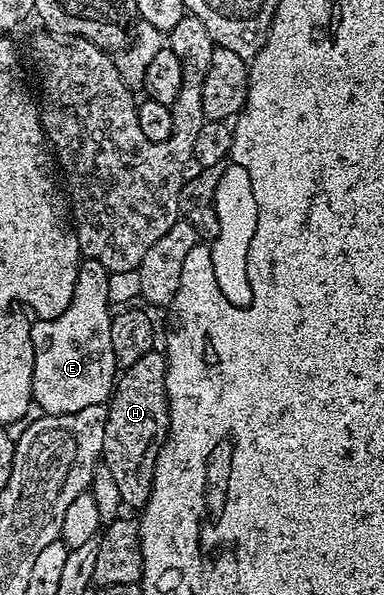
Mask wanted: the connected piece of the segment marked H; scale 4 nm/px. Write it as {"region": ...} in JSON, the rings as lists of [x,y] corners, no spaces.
{"region":[[[158,350],[147,353],[137,363],[125,367],[117,377],[108,402],[106,433],[101,459],[114,478],[123,505],[141,509],[152,490],[152,476],[159,459],[160,446],[169,431],[168,394],[165,391],[168,359]]]}

